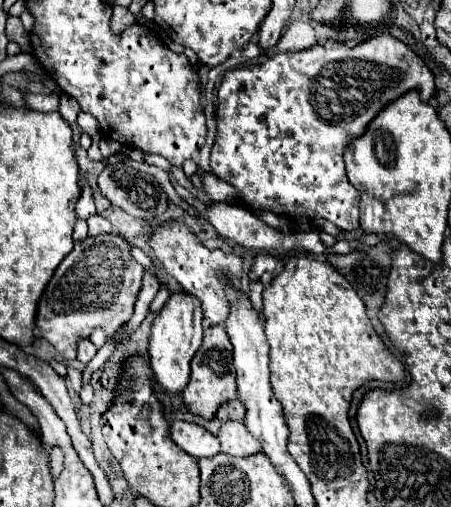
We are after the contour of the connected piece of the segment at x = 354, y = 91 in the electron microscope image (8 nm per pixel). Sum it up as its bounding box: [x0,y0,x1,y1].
[211,34,435,230]

